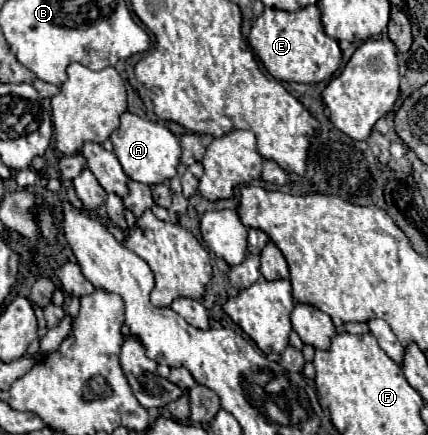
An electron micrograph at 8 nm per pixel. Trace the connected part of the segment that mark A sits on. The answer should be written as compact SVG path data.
M124 112L120 116L120 128L112 132L110 140L114 144L114 154L130 180L152 186L162 184L176 176L176 166L180 164L182 150L180 150L180 142L166 126L158 122L142 120L140 116L130 112Z

